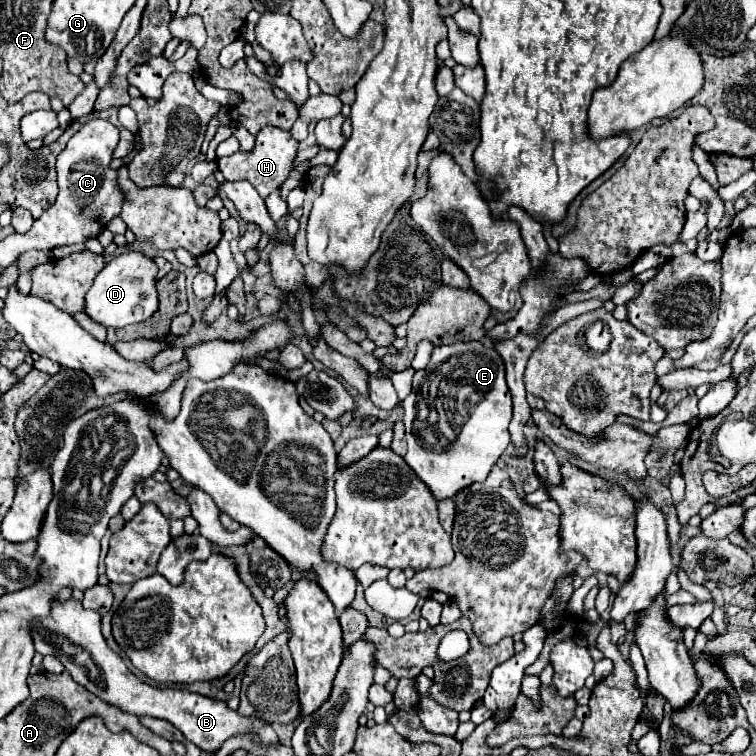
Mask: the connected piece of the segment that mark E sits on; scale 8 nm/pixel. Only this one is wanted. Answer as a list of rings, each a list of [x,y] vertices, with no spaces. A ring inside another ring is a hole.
[[[455,343],[447,347],[435,347],[425,369],[413,375],[413,389],[403,401],[405,429],[407,429],[407,465],[427,485],[437,501],[453,499],[459,491],[471,483],[485,481],[491,467],[497,463],[505,447],[509,445],[509,421],[511,421],[511,395],[505,383],[505,365],[501,355],[487,343]]]

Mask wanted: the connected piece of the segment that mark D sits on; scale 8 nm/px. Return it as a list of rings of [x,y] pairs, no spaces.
[[[123,253],[107,263],[95,277],[95,283],[85,295],[85,313],[99,325],[105,327],[125,327],[131,323],[141,323],[155,313],[155,263],[143,253]]]

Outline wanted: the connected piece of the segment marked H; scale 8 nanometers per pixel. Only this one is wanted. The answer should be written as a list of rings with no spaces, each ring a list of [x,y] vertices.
[[[263,127],[255,139],[255,149],[251,153],[237,151],[235,155],[217,159],[219,171],[229,181],[249,181],[259,191],[259,195],[265,199],[269,193],[277,191],[289,177],[293,169],[293,159],[297,155],[297,145],[299,143],[291,137],[291,133],[279,131],[277,127]]]

